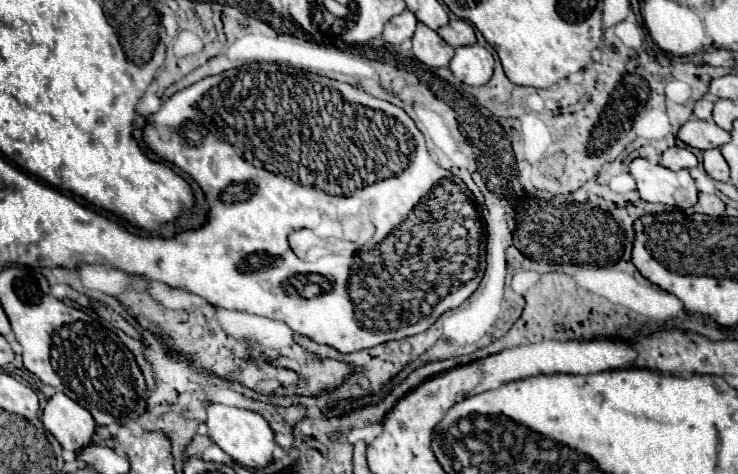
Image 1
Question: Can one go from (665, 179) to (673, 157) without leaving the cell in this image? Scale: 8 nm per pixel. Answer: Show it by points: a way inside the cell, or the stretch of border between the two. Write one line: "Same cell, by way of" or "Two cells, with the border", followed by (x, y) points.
Two cells, with the border (657, 161), (662, 166), (664, 166), (664, 168), (669, 168), (670, 170), (678, 171), (683, 169), (689, 169)

